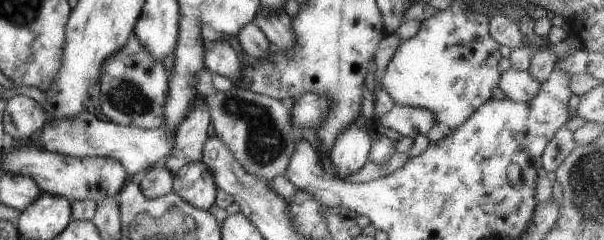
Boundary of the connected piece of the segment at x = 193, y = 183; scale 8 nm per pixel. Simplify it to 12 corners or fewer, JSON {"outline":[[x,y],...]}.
{"outline":[[201,160],[173,177],[173,191],[205,211],[215,203],[215,178]]}

